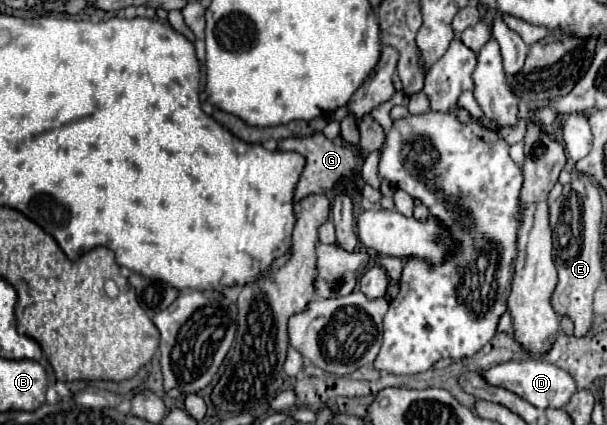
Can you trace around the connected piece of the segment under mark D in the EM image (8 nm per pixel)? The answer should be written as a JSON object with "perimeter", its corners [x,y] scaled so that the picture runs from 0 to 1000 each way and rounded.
{"perimeter":[[[848,849],[848,854],[829,854],[829,859],[815,859],[802,873],[796,873],[796,887],[809,901],[809,906],[819,906],[819,911],[832,911],[839,920],[845,920],[848,929],[868,939],[875,953],[888,958],[888,962],[901,962],[901,958],[911,958],[911,962],[928,962],[937,944],[941,944],[941,929],[947,929],[951,920],[951,901],[947,892],[921,868],[918,859],[904,854],[904,849]]]}

